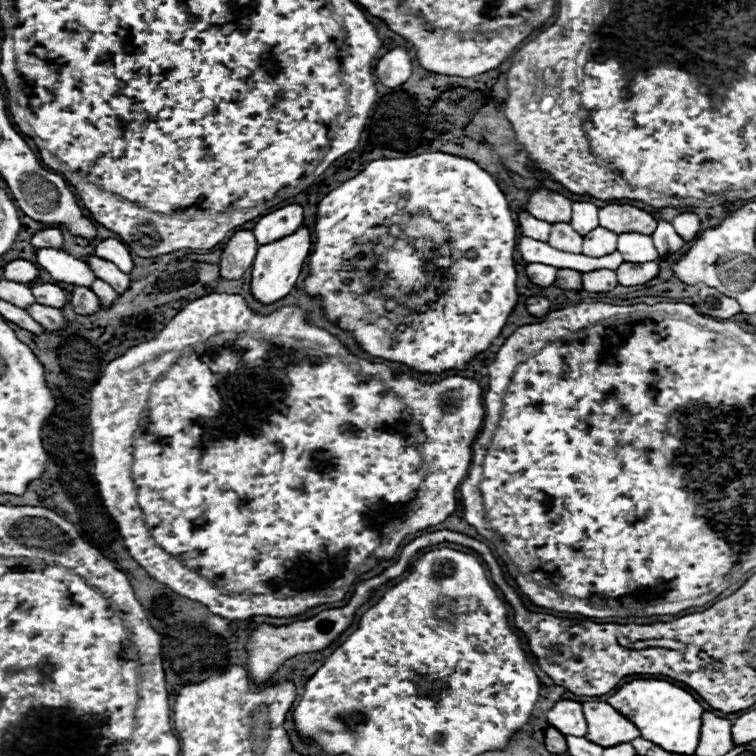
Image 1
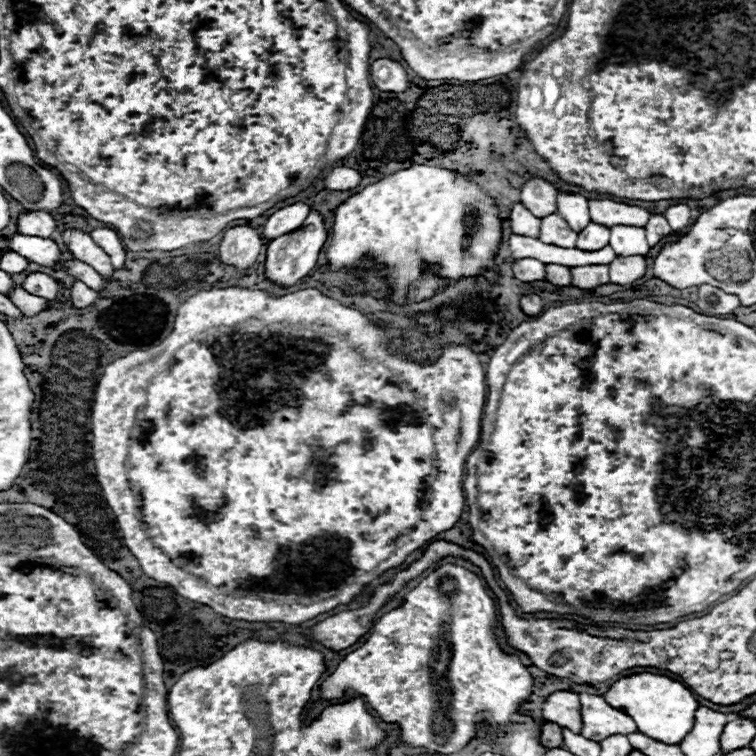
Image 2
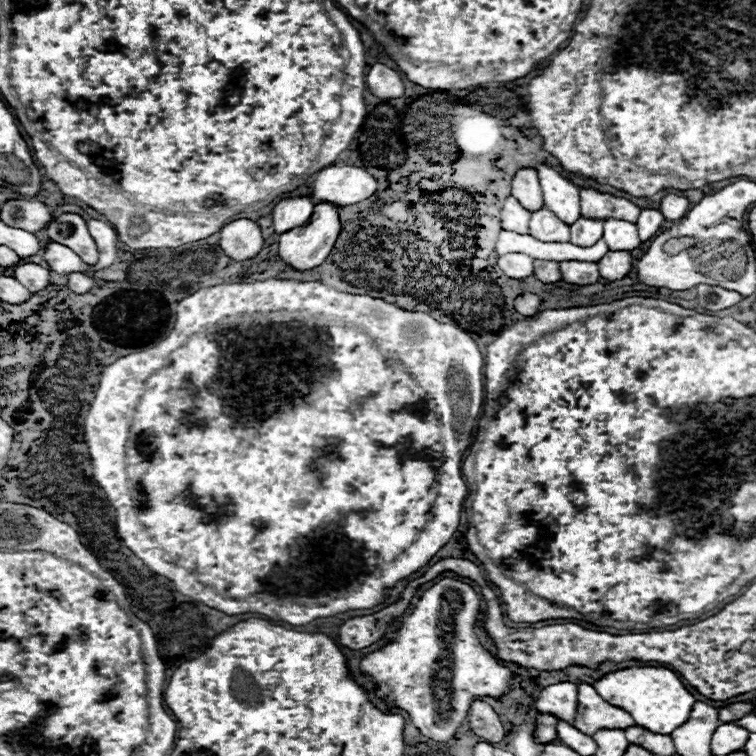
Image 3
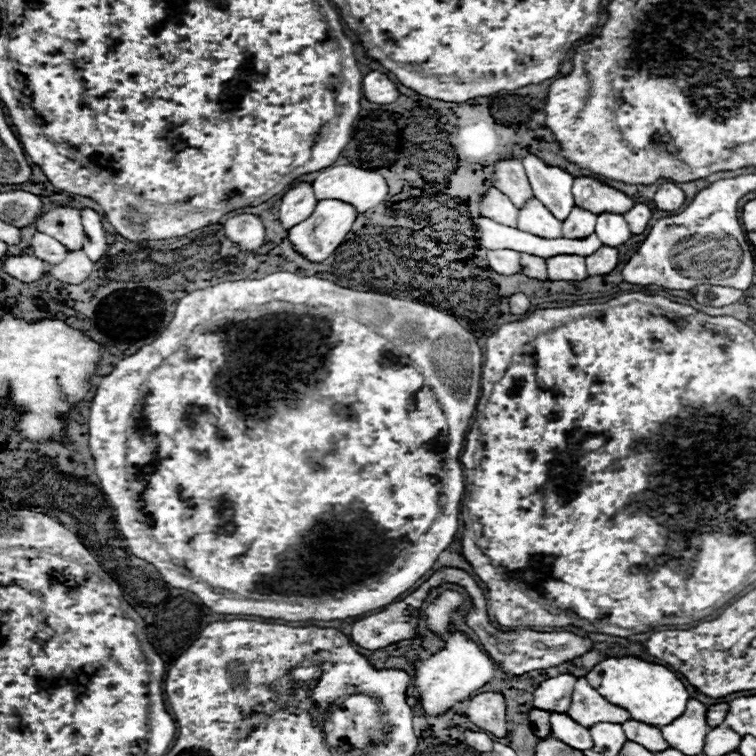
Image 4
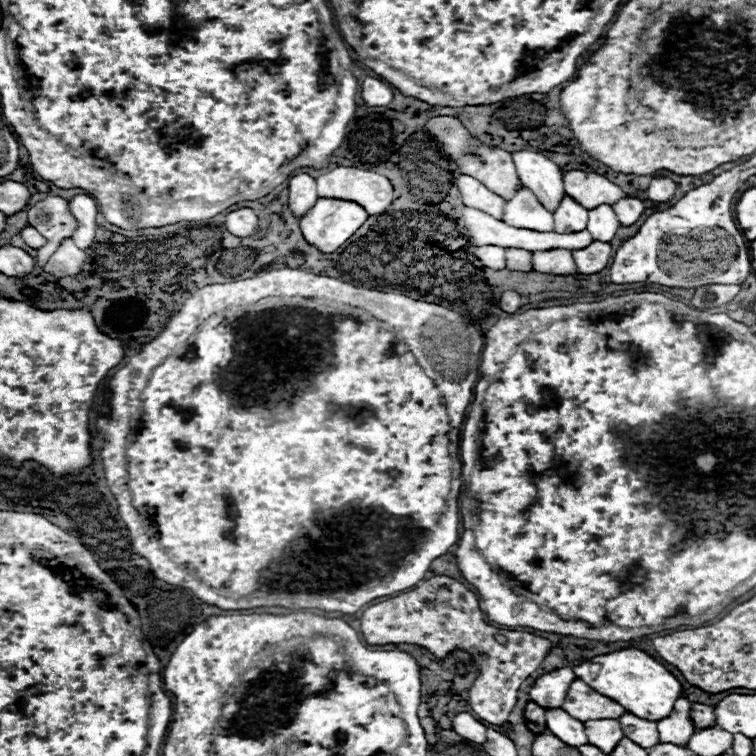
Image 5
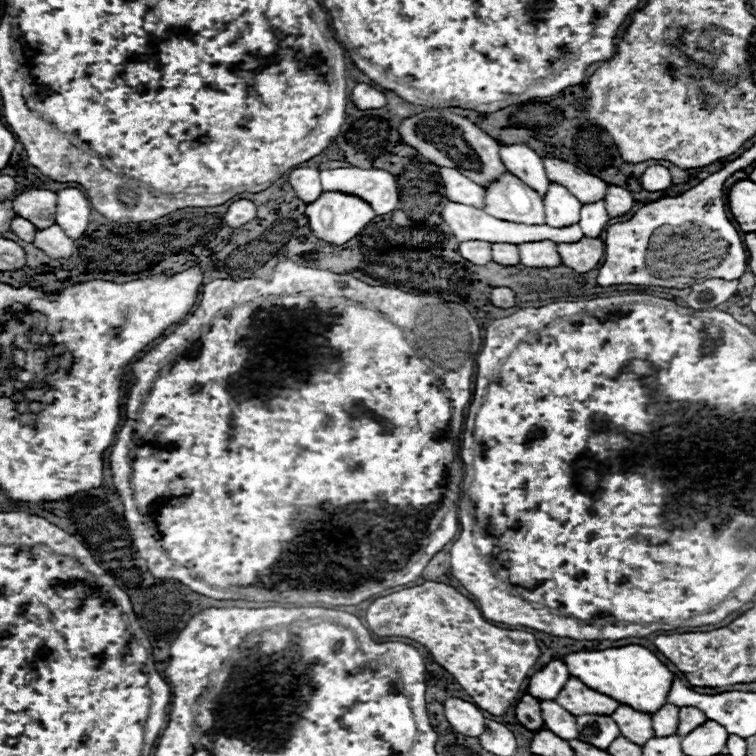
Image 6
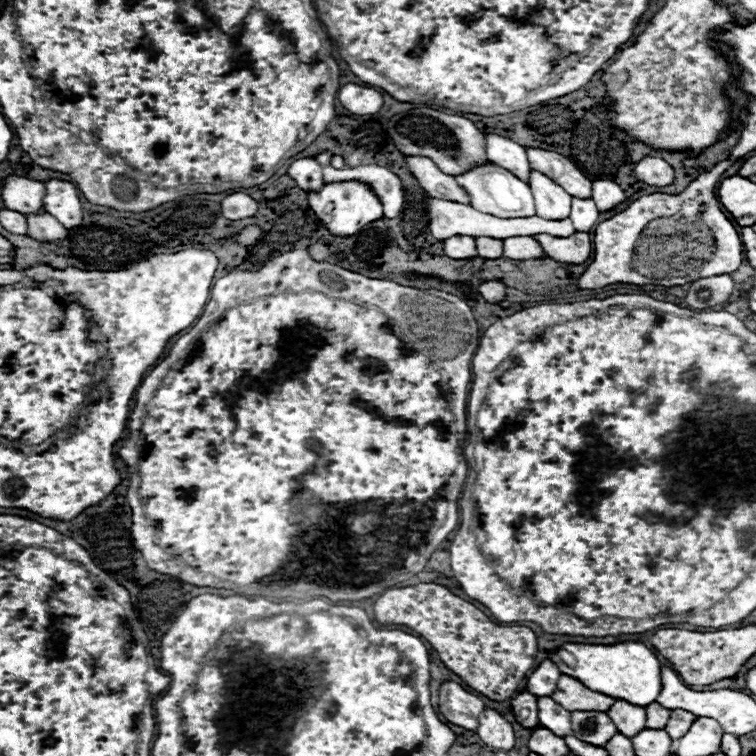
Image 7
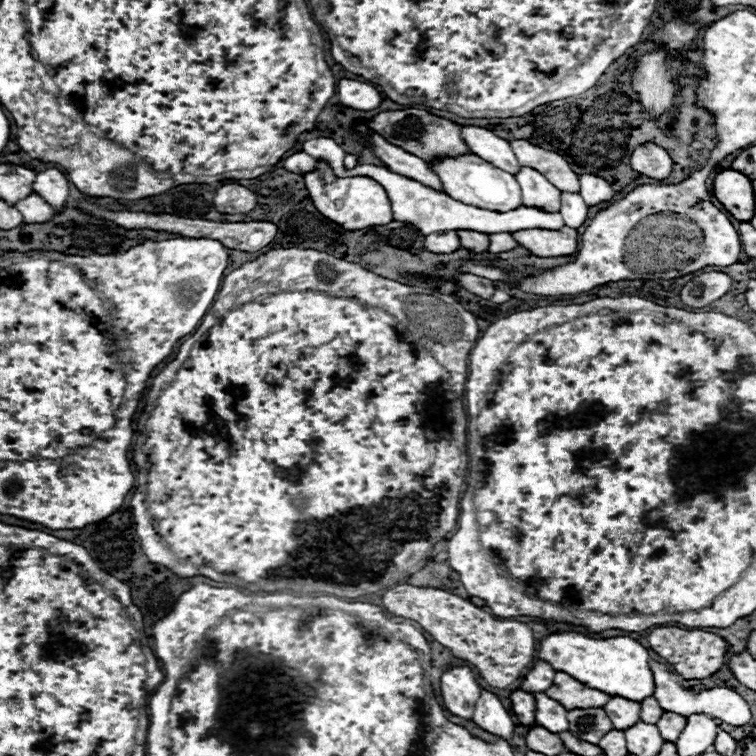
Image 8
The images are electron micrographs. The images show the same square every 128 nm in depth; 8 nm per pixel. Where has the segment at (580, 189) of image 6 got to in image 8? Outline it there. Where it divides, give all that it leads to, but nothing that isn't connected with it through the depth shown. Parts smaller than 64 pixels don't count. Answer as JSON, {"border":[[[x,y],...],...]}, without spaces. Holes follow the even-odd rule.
{"border":[[[512,140],[510,142],[514,156],[518,156],[520,166],[530,166],[544,174],[550,184],[554,184],[560,192],[578,192],[578,176],[570,170],[568,162],[558,156],[556,152],[548,152],[544,148],[532,146],[526,140]]]}

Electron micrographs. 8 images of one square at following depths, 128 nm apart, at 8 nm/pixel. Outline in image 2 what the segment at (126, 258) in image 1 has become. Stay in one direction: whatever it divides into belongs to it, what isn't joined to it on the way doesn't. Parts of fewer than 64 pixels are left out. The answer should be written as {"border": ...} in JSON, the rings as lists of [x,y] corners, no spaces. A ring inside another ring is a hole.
{"border":[[[96,228],[96,230],[90,232],[90,236],[94,238],[94,242],[98,242],[98,246],[102,246],[102,250],[106,250],[106,254],[110,256],[110,262],[112,262],[114,268],[122,268],[124,266],[126,250],[124,250],[122,240],[120,240],[116,230]]]}

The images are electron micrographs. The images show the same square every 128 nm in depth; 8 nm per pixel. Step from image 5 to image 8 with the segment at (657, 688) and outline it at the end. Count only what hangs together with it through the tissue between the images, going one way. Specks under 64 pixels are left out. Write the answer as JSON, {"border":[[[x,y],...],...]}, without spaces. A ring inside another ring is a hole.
{"border":[[[560,630],[540,640],[538,658],[548,662],[554,670],[566,672],[578,682],[602,690],[604,694],[610,696],[642,700],[654,694],[654,676],[650,674],[650,666],[648,666],[648,658],[650,658],[648,650],[640,642],[628,636],[590,638],[582,632]]]}

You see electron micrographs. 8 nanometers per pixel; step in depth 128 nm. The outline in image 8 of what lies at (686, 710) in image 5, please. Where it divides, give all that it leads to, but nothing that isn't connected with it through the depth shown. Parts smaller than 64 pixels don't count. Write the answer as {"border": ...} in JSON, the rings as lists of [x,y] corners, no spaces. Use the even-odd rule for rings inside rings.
{"border":[[[644,698],[640,702],[640,720],[648,722],[648,724],[656,724],[658,718],[662,716],[662,708],[658,706],[658,702],[654,698]]]}

